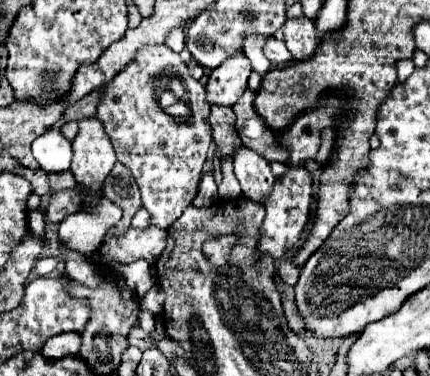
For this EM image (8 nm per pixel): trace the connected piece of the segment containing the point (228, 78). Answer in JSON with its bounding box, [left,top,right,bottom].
[207,50,251,106]

